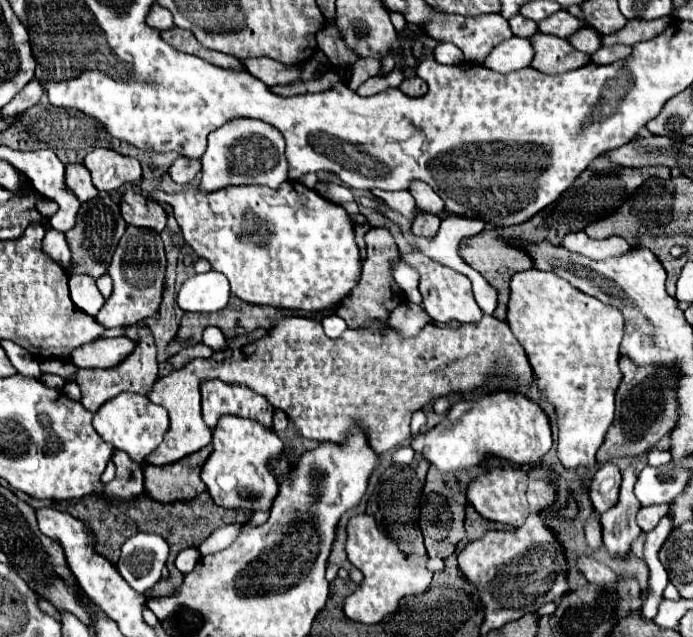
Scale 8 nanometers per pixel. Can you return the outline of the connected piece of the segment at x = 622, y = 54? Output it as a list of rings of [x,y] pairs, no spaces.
[[[615,44],[615,46],[603,46],[601,50],[597,50],[591,60],[595,64],[609,64],[609,62],[617,62],[621,58],[627,58],[631,54],[631,46],[623,46],[623,44]]]

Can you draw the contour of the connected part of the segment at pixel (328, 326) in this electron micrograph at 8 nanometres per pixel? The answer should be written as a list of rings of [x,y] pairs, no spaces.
[[[329,314],[323,318],[323,328],[325,328],[325,334],[327,336],[339,336],[341,332],[345,332],[347,324],[343,318],[339,318],[337,314]]]

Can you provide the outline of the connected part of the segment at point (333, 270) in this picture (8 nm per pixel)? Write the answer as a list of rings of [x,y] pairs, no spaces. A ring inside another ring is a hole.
[[[287,180],[277,190],[269,186],[229,186],[215,192],[201,192],[195,186],[189,186],[177,194],[153,192],[151,196],[157,202],[173,206],[185,244],[189,244],[199,258],[205,258],[213,270],[225,274],[231,284],[231,294],[243,302],[323,312],[335,308],[359,284],[361,256],[349,212],[299,182]]]

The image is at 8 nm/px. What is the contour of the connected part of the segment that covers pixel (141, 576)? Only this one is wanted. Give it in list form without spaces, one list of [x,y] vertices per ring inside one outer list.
[[[135,534],[123,548],[119,558],[119,574],[137,592],[145,594],[161,580],[161,570],[169,554],[167,542],[157,534]]]

